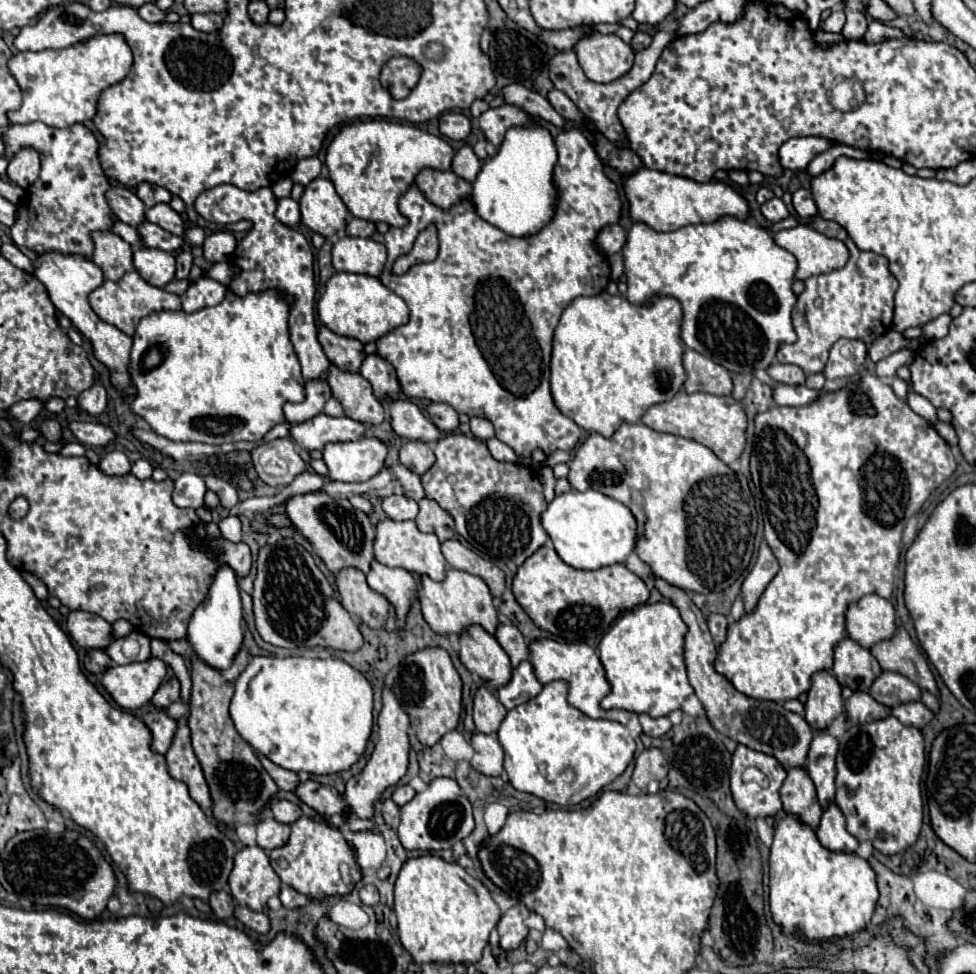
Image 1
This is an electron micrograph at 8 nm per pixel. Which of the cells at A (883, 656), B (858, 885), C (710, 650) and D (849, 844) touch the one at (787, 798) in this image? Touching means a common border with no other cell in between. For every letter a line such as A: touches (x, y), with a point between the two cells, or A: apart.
A: apart
B: touches (801, 821)
C: touches (795, 768)
D: touches (819, 821)

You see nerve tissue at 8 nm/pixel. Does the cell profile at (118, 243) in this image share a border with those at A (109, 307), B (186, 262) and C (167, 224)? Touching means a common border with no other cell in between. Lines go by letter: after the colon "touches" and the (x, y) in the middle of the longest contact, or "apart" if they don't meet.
A: touches (120, 278)
B: apart
C: apart

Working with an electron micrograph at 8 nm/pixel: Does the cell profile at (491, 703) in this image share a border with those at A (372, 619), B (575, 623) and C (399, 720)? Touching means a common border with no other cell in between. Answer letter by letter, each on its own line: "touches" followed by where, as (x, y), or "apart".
A: apart
B: apart
C: apart

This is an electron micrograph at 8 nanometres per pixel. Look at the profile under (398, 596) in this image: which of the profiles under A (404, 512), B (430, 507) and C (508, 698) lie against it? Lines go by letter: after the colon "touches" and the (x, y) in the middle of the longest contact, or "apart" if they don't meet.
A: apart
B: apart
C: apart

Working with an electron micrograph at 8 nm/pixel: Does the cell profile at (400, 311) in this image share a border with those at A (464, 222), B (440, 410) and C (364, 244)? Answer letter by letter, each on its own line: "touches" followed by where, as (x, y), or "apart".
A: touches (402, 299)
B: apart
C: touches (358, 273)

